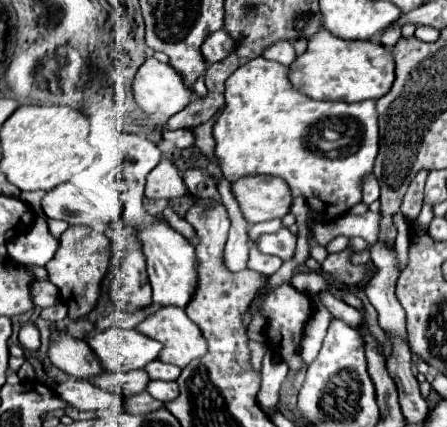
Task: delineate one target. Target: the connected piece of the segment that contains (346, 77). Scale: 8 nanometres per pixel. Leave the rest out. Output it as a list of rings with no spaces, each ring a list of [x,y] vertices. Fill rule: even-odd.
[[[324,29],[308,37],[306,51],[298,55],[288,69],[292,87],[310,99],[348,103],[380,99],[394,83],[394,57],[386,47],[374,41],[340,41],[340,37],[324,33]]]

